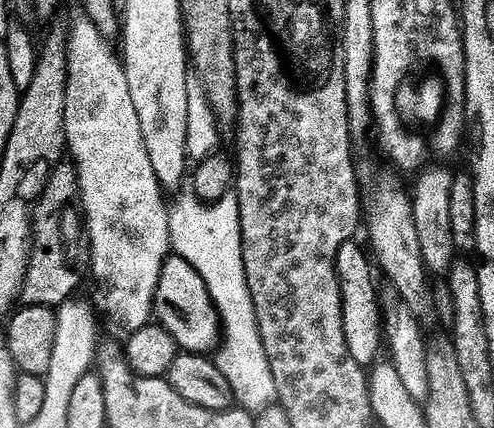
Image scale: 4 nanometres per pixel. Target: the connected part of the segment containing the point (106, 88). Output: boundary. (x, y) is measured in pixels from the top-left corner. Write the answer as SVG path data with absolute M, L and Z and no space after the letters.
M79 16L67 30L67 83L65 84L64 102L64 136L66 149L71 152L75 161L74 173L77 175L77 198L83 201L83 214L87 217L87 238L91 241L91 274L99 285L99 294L103 297L103 306L107 314L119 326L124 326L124 331L130 332L148 325L153 314L153 301L155 298L155 281L163 267L163 261L171 250L170 230L168 216L168 203L163 203L164 191L159 185L157 176L153 172L153 164L149 164L149 152L145 152L145 140L141 136L141 124L137 120L137 111L133 109L133 96L129 96L129 84L125 80L123 64L118 53L111 51L112 43L103 38L101 32L86 16Z

